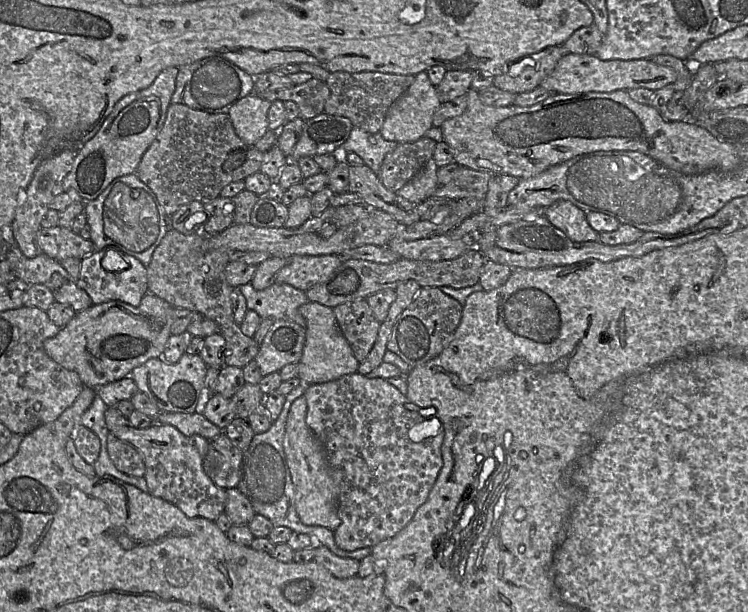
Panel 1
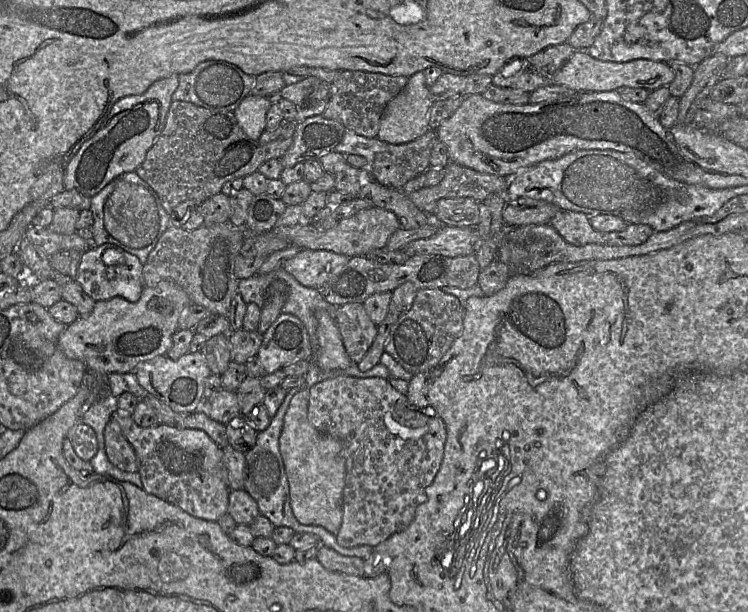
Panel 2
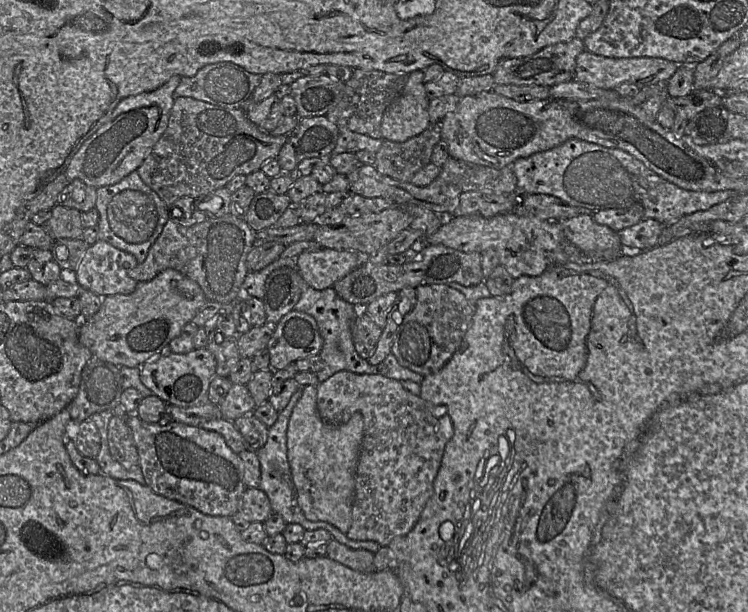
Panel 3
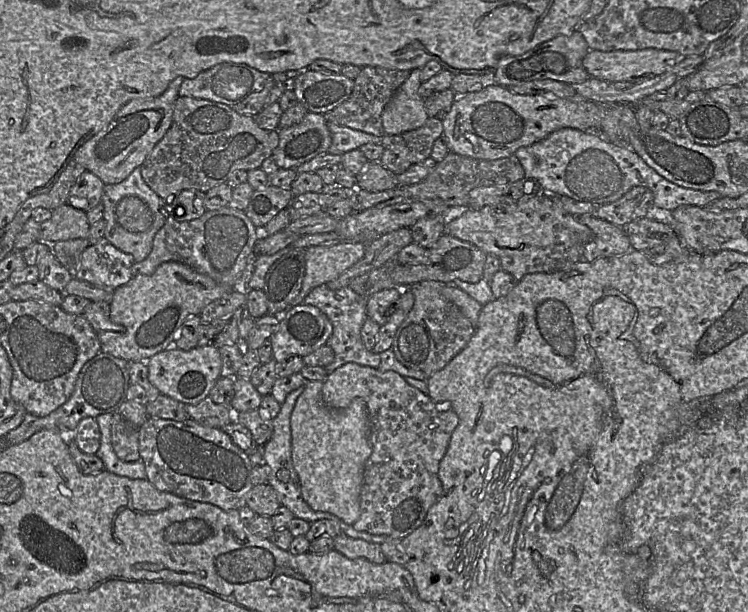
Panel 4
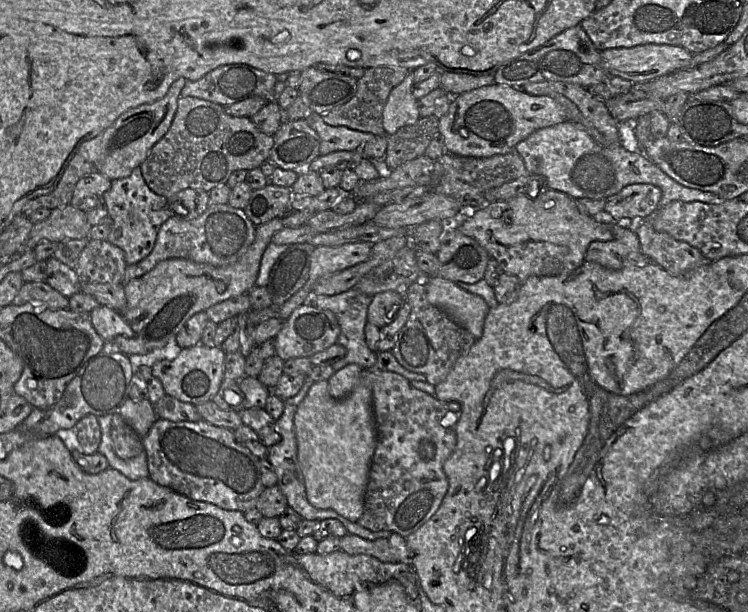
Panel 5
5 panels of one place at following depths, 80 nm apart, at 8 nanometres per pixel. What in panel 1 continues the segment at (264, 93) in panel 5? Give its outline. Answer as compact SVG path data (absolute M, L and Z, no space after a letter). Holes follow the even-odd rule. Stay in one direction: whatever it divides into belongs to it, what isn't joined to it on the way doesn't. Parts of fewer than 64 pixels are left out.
M220 56L203 58L178 69L172 104L180 103L209 114L221 114L228 113L237 102L254 93L255 77Z

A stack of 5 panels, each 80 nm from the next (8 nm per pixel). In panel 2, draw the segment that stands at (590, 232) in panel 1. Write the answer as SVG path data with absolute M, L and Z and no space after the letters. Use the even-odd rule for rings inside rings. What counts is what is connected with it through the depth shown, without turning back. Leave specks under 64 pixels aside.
M560 210L550 225L570 244L607 244L606 233L595 230L583 212Z

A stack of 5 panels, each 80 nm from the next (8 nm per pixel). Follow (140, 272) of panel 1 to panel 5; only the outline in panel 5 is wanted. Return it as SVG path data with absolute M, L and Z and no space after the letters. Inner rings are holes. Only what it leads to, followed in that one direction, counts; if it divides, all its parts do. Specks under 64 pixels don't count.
M90 239L75 272L81 283L123 284L127 263L124 252L107 240Z

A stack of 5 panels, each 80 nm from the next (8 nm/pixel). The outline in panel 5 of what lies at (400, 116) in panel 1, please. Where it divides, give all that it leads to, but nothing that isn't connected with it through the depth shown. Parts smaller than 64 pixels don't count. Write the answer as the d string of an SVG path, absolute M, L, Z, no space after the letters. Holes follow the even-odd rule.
M413 71L390 93L383 110L383 127L386 135L394 134L403 126L416 123L419 118L417 99L413 96Z

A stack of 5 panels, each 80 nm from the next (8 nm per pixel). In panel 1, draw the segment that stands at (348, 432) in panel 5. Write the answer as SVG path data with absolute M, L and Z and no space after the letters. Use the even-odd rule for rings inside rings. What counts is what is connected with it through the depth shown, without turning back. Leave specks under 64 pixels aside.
M304 395L298 397L288 413L283 450L295 490L295 506L303 524L322 526L335 531L341 523L338 515L339 472L329 464L325 449L306 424L307 404Z

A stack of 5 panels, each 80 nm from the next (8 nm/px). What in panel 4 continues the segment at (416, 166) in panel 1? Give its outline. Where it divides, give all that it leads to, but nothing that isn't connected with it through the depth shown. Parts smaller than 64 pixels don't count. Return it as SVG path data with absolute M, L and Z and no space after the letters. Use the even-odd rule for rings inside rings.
M436 117L427 119L425 124L417 129L396 135L385 135L382 138L383 154L379 163L394 175L405 172L410 166L420 163L431 156L434 142L443 135L442 120Z

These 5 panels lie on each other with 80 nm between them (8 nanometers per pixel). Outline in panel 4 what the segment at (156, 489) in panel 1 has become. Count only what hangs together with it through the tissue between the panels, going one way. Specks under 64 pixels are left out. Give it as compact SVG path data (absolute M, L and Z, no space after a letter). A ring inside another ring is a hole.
M148 418L137 430L146 479L156 489L188 500L213 504L223 510L239 510L246 506L246 496L254 487L249 454L236 446L221 428L208 427L189 418L184 421Z

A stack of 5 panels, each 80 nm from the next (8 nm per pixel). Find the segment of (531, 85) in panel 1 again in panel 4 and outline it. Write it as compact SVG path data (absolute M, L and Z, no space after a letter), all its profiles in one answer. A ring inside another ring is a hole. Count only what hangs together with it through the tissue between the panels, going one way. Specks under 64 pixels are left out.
M578 30L568 35L557 36L523 55L500 58L495 71L495 83L509 87L536 80L555 80L568 84L584 82L590 78L583 67L583 58L589 50L584 36Z

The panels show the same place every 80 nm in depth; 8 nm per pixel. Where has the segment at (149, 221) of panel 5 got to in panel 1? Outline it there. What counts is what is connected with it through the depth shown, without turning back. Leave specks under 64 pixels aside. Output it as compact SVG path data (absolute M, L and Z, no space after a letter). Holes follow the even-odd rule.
M135 173L113 180L96 199L85 202L84 212L91 228L91 241L95 250L106 246L115 247L135 257L145 267L149 265L154 250L168 231L164 208Z

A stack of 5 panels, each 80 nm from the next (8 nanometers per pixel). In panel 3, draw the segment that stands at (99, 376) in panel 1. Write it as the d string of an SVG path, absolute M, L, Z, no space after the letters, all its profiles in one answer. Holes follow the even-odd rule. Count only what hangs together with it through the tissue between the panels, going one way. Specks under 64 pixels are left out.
M165 269L150 281L138 282L130 294L114 294L102 297L97 313L87 320L80 320L78 338L94 357L124 367L141 367L162 352L169 351L169 343L208 301L201 287L174 269Z

